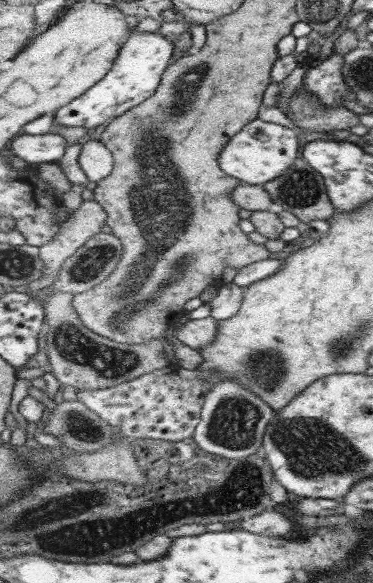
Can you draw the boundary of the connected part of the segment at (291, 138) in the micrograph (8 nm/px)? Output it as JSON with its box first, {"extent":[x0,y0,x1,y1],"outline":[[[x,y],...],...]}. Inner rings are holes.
{"extent":[219,119,299,185],"outline":[[[256,119],[247,124],[229,144],[223,148],[219,163],[227,175],[251,185],[264,185],[281,177],[291,166],[299,162],[299,137],[293,129]]]}

